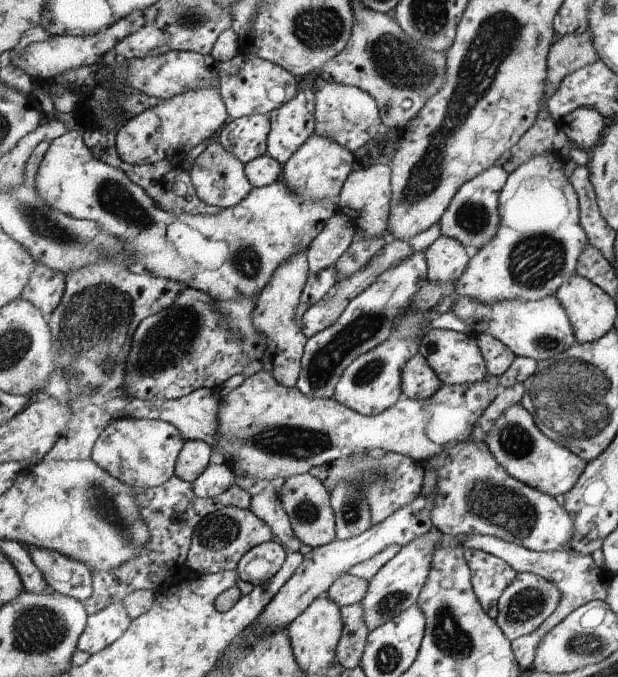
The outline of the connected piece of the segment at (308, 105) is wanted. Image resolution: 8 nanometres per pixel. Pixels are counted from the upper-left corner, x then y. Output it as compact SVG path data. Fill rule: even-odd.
M314 88L305 89L269 114L271 132L268 136L268 155L283 165L315 133L315 94Z

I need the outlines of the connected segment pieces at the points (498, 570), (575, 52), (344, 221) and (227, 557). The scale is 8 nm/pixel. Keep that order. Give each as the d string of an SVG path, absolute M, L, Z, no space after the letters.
M469 548L466 549L465 556L473 573L471 582L473 583L475 594L478 596L482 607L486 609L486 613L497 620L499 616L499 600L502 598L503 592L518 578L518 572L506 560L483 550Z
M591 28L579 34L558 37L548 58L547 88L551 88L551 94L555 94L567 76L598 61L599 52L595 48Z
M336 212L325 230L313 240L311 248L306 252L310 262L310 274L319 274L329 266L336 266L353 244L358 228L347 217L343 212Z
M225 507L206 516L195 528L191 552L188 554L189 567L201 575L236 570L239 561L257 545L273 541L274 532L259 520L258 516L249 509Z

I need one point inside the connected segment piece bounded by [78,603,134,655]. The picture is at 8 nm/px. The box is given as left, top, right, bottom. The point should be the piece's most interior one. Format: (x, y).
(106, 627)

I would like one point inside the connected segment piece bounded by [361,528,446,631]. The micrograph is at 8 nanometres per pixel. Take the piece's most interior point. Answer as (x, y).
(398, 585)

